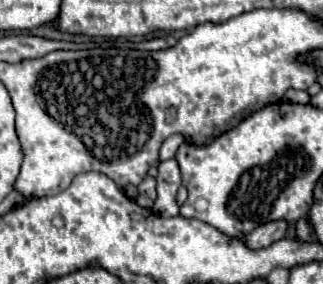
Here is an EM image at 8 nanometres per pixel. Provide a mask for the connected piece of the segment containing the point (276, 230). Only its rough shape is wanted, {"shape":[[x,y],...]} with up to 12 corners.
{"shape":[[270,221],[244,235],[250,249],[264,249],[286,235],[286,221]]}

